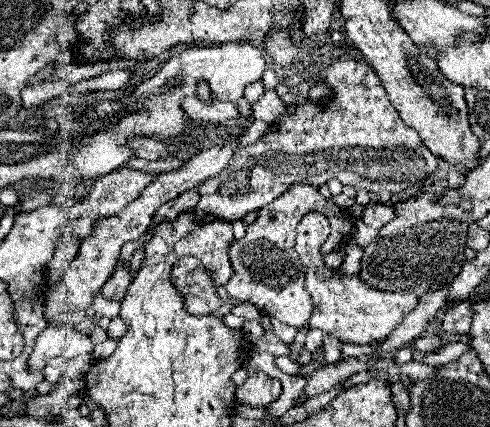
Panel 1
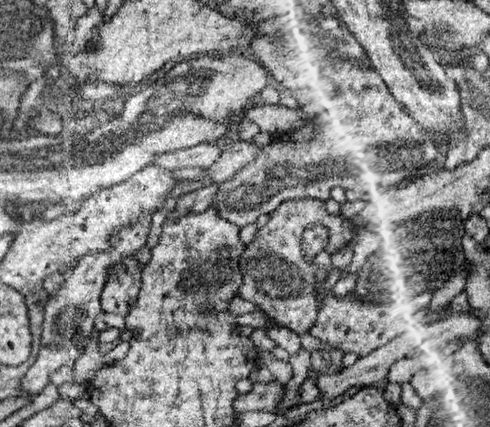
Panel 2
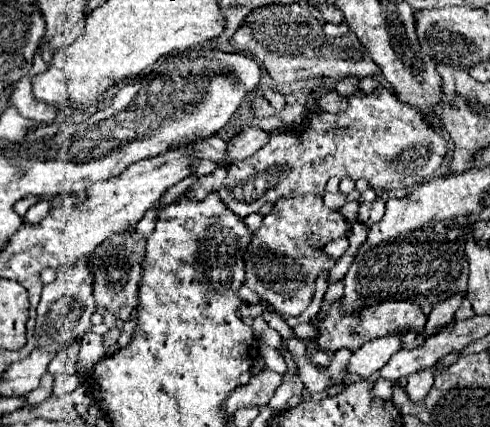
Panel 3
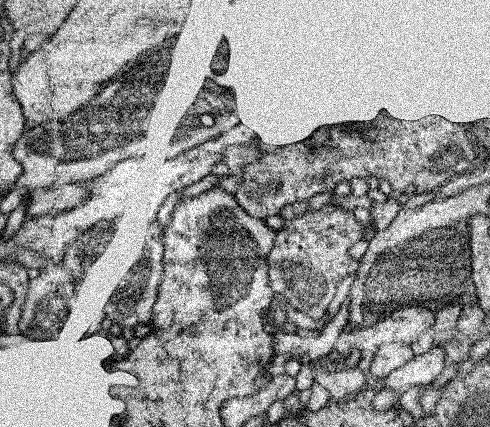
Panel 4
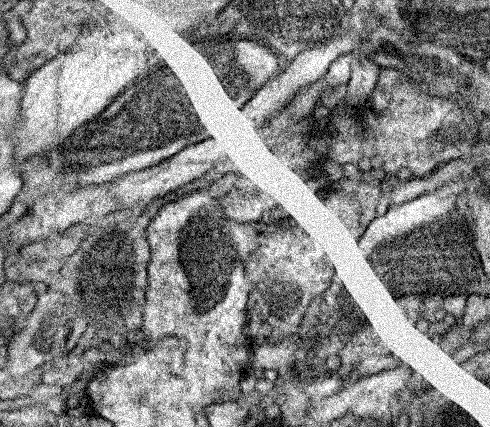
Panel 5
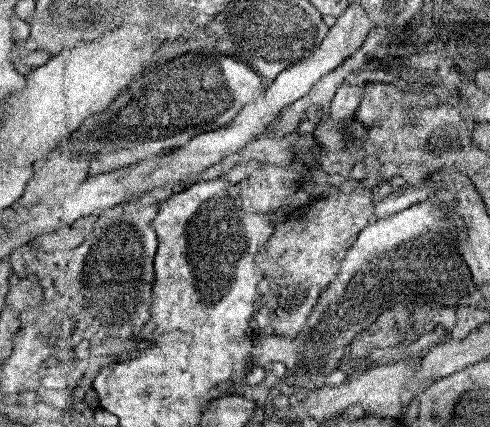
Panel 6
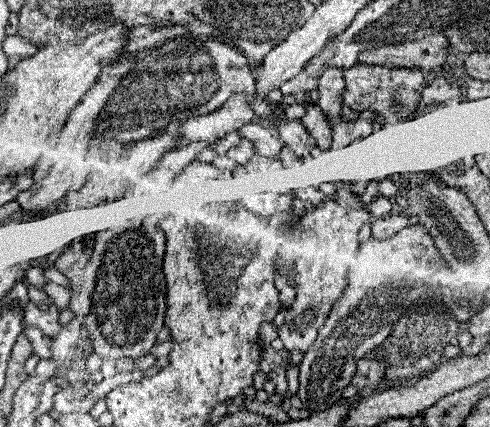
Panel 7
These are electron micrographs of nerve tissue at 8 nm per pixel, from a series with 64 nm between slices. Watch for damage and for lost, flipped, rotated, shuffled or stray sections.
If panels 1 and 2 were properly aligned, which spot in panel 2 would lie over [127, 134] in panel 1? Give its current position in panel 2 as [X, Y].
[130, 143]

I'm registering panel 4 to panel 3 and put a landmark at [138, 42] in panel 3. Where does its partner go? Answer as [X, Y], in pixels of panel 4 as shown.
[119, 36]

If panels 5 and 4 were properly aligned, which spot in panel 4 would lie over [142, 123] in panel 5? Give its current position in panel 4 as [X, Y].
[138, 109]

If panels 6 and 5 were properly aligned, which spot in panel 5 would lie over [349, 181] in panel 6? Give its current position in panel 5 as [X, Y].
[358, 171]

